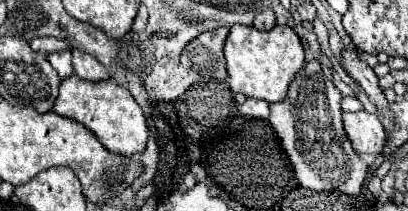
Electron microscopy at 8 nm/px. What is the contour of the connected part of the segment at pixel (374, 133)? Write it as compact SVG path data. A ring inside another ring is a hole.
M343 112L343 128L357 154L381 154L387 136L381 120L369 112Z

